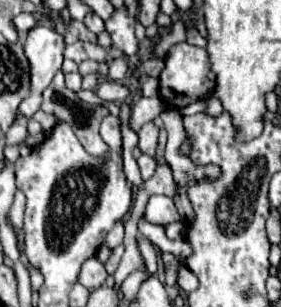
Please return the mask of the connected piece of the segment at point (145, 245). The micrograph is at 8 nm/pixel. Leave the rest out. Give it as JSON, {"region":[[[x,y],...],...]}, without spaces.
{"region":[[[138,237],[138,245],[140,245],[140,251],[144,255],[148,273],[156,273],[156,251],[154,251],[152,243],[148,239],[144,239],[144,237]]]}

